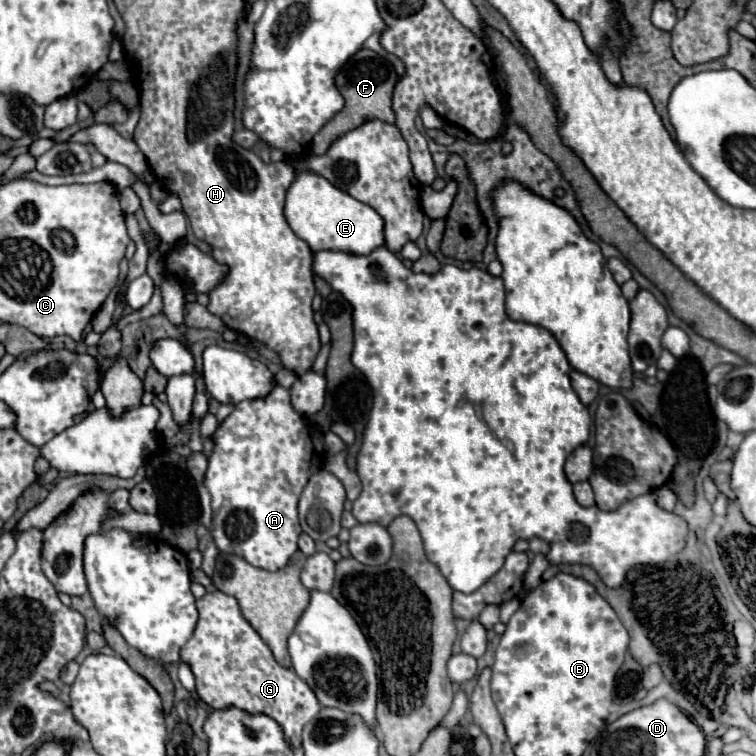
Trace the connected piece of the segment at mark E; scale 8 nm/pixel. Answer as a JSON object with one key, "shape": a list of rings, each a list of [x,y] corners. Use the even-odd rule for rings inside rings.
{"shape":[[[290,157],[284,159],[294,169],[294,181],[286,191],[284,217],[292,231],[304,239],[312,251],[338,249],[356,255],[366,255],[372,249],[384,245],[382,217],[368,205],[356,201],[346,191],[334,187],[328,179],[308,169],[308,159]]]}

